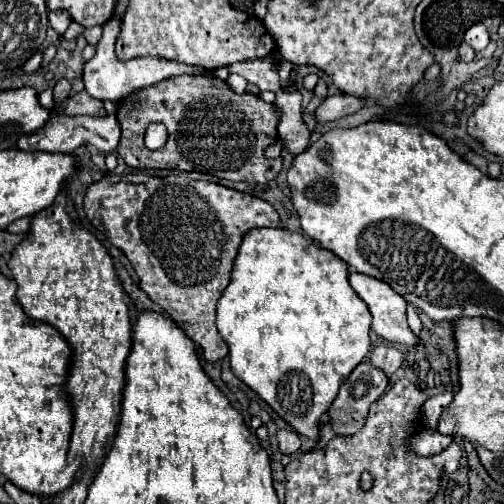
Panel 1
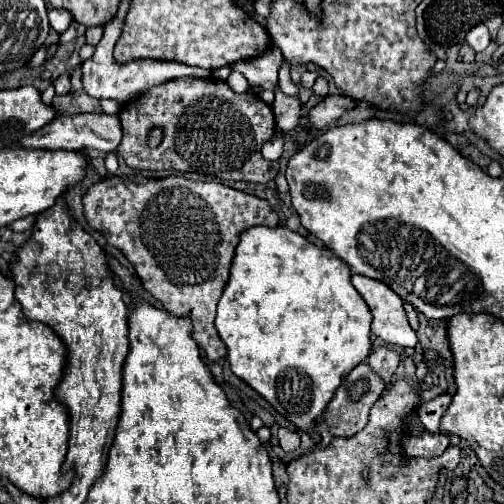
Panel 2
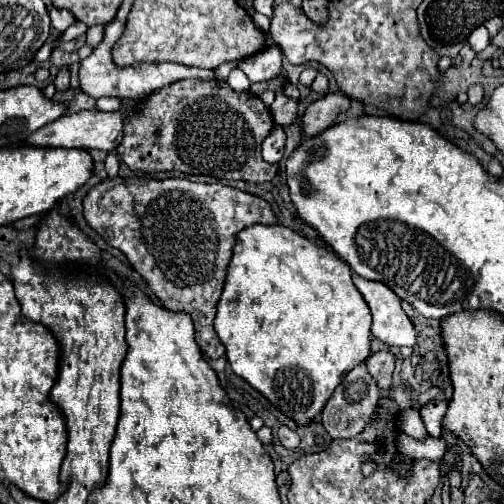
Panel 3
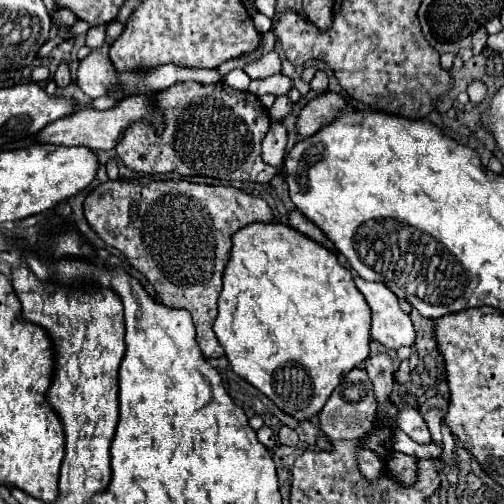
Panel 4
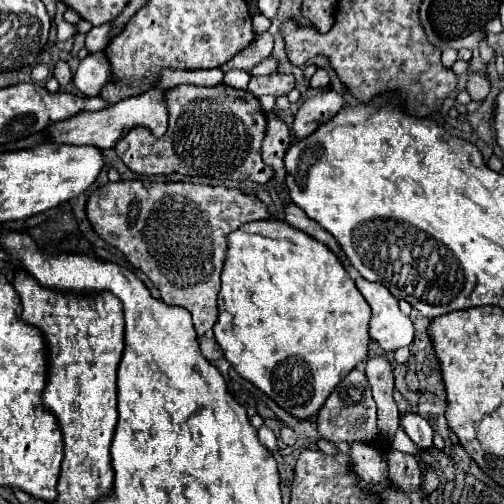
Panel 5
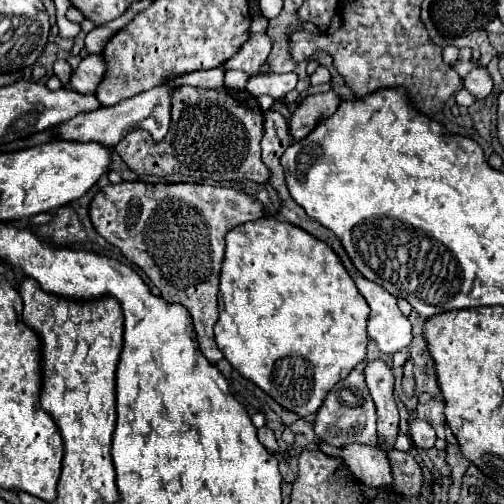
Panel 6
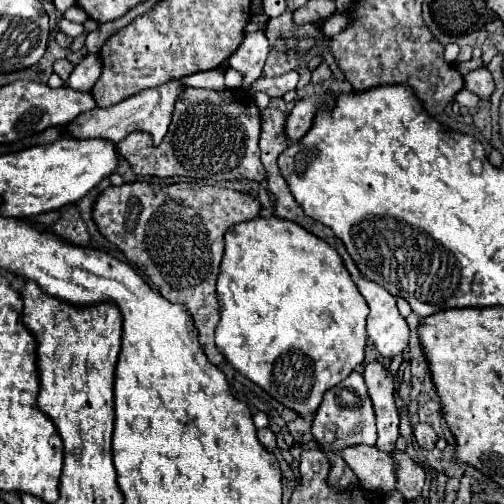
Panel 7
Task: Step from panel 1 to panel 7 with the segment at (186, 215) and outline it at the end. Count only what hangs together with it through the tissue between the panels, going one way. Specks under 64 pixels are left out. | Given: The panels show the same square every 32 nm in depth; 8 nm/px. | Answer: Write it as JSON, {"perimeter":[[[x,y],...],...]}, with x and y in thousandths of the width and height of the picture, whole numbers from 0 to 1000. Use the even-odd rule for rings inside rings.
{"perimeter":[[[254,361],[242,369],[214,369],[202,377],[187,401],[183,433],[198,456],[198,464],[230,484],[258,524],[274,528],[302,563],[317,575],[317,583],[333,599],[357,599],[373,611],[385,631],[385,647],[393,655],[397,687],[409,710],[433,726],[444,706],[425,683],[425,651],[437,635],[433,591],[429,591],[429,552],[437,540],[437,516],[444,504],[444,464],[464,444],[504,437],[516,429],[516,401],[496,385],[480,385],[452,373],[425,369],[393,369],[393,365],[294,365],[294,361]]]}

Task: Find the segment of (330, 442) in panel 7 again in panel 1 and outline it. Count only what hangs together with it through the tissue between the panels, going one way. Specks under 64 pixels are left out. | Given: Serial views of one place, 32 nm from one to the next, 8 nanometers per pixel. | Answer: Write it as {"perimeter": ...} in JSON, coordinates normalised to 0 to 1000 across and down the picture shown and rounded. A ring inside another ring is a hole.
{"perimeter":[[[734,718],[710,722],[675,766],[675,778],[651,813],[663,857],[679,865],[710,857],[726,837],[734,802],[766,778],[770,762],[774,754],[754,730]]]}

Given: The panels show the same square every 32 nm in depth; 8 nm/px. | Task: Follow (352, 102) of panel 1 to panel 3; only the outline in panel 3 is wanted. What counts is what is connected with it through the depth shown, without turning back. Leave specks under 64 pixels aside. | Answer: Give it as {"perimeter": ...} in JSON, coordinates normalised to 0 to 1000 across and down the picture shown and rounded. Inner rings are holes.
{"perimeter":[[[683,187],[639,190],[619,210],[611,210],[607,226],[599,230],[599,266],[607,274],[619,274],[619,270],[635,266],[639,258],[647,258],[651,250],[659,250],[667,242],[671,226],[687,222],[690,214],[694,214],[694,194],[687,194]]]}

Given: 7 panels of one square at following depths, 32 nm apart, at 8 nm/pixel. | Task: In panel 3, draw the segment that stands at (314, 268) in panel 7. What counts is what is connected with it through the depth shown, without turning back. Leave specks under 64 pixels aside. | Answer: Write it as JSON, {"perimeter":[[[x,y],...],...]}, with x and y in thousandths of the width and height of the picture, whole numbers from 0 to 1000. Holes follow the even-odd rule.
{"perimeter":[[[508,444],[508,448],[484,452],[472,464],[472,476],[468,476],[468,488],[464,488],[464,508],[460,508],[456,528],[452,528],[452,548],[448,548],[448,560],[444,560],[444,575],[440,575],[440,587],[433,595],[433,623],[429,623],[429,635],[425,635],[425,655],[429,655],[433,671],[440,675],[440,683],[448,687],[448,710],[460,726],[460,738],[468,746],[476,746],[480,754],[488,754],[520,786],[528,786],[560,821],[579,829],[591,845],[615,841],[639,817],[643,802],[659,786],[663,770],[679,758],[679,750],[702,726],[718,722],[734,706],[734,611],[722,599],[722,591],[714,587],[714,579],[706,579],[706,567],[698,563],[694,528],[683,524],[659,496],[639,492],[639,488],[615,480],[611,472],[603,472],[599,464],[591,464],[587,456],[556,448],[556,444],[548,444],[548,448]]]}

